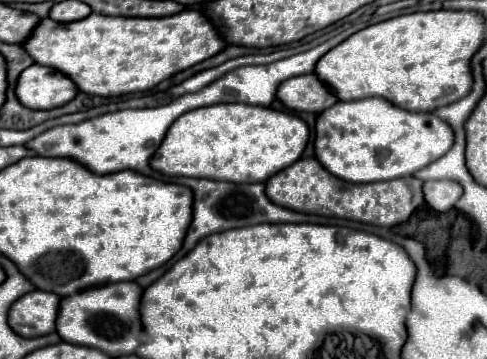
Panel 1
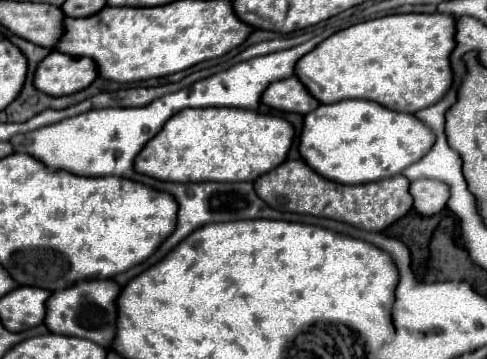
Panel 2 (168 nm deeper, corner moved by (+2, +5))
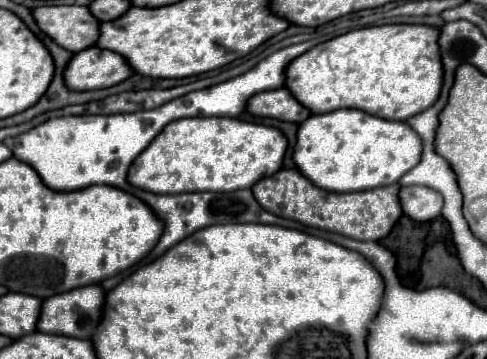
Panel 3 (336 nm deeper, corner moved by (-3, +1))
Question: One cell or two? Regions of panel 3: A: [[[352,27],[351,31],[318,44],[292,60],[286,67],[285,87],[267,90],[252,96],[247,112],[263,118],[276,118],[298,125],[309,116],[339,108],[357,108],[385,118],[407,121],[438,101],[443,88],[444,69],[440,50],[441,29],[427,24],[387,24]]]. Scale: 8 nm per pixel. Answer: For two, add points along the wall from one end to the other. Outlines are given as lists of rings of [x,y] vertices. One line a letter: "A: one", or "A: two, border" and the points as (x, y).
A: two, border (285, 87), (299, 100), (313, 113)

